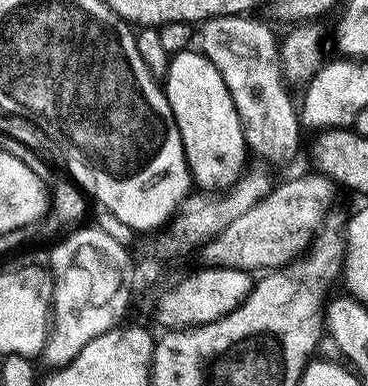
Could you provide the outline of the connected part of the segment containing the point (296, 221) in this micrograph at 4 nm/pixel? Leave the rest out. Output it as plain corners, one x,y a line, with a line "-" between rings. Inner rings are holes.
309,171
303,177
291,181
279,180
270,194
256,207
251,207
240,219
228,223
220,235
202,246
200,256
207,266
223,265
233,269
273,271
285,267
302,256
310,248
315,233
322,228
326,212
335,204
336,186
329,177
317,171

